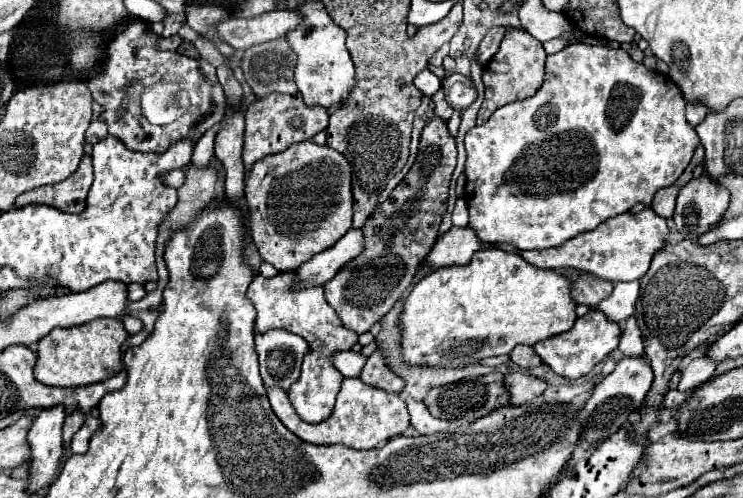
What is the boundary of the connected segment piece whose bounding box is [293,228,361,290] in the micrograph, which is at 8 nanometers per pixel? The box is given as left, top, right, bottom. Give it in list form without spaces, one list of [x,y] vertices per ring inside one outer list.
[[[349,230],[333,248],[327,248],[325,252],[313,256],[305,264],[301,264],[295,274],[295,286],[293,288],[311,288],[311,286],[323,286],[327,280],[331,280],[341,266],[347,264],[349,258],[357,256],[361,250],[361,230]]]

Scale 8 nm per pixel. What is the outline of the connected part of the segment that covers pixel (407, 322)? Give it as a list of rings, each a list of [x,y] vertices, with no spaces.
[[[499,248],[479,250],[467,266],[433,270],[415,284],[399,316],[401,360],[407,366],[465,368],[487,356],[509,354],[517,344],[533,346],[539,340],[571,330],[577,320],[577,304],[569,298],[569,288],[571,282],[565,276],[553,270],[533,268],[519,254],[503,252]]]

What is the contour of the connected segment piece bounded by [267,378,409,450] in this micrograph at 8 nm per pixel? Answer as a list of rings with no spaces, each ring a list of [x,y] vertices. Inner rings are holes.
[[[345,378],[341,384],[341,390],[337,394],[337,406],[333,414],[319,424],[305,424],[293,410],[287,392],[283,388],[267,388],[267,396],[271,402],[273,412],[281,422],[301,440],[313,442],[313,444],[343,444],[355,450],[367,450],[377,446],[383,440],[389,440],[393,436],[403,434],[409,428],[409,412],[405,408],[405,402],[399,394],[389,394],[379,388],[363,384],[359,378]]]

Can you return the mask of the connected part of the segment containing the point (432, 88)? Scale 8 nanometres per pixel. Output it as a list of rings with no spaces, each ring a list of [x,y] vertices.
[[[421,70],[415,78],[415,86],[425,94],[425,96],[433,96],[439,88],[441,88],[441,80],[431,72],[431,70]]]

